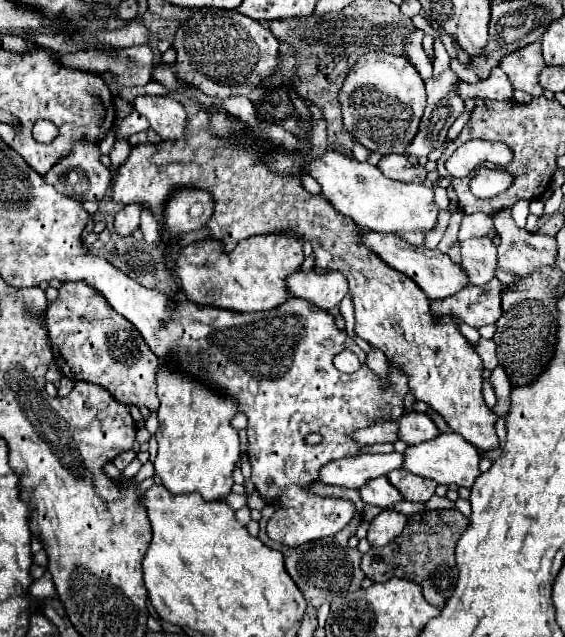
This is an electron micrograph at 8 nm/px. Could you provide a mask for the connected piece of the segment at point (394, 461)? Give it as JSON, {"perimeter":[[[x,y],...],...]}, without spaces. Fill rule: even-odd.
{"perimeter":[[[393,451],[387,455],[359,455],[343,457],[321,467],[317,481],[325,485],[339,485],[347,489],[361,489],[367,481],[401,469],[403,455]]]}

